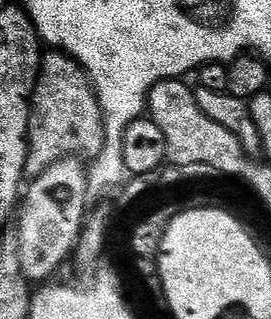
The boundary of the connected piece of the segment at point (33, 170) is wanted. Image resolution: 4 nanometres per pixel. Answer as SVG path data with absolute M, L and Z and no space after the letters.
M47 51L38 67L38 77L30 94L30 121L26 131L26 176L33 178L44 174L48 166L61 160L95 160L100 150L105 148L106 127L90 77L65 52Z

